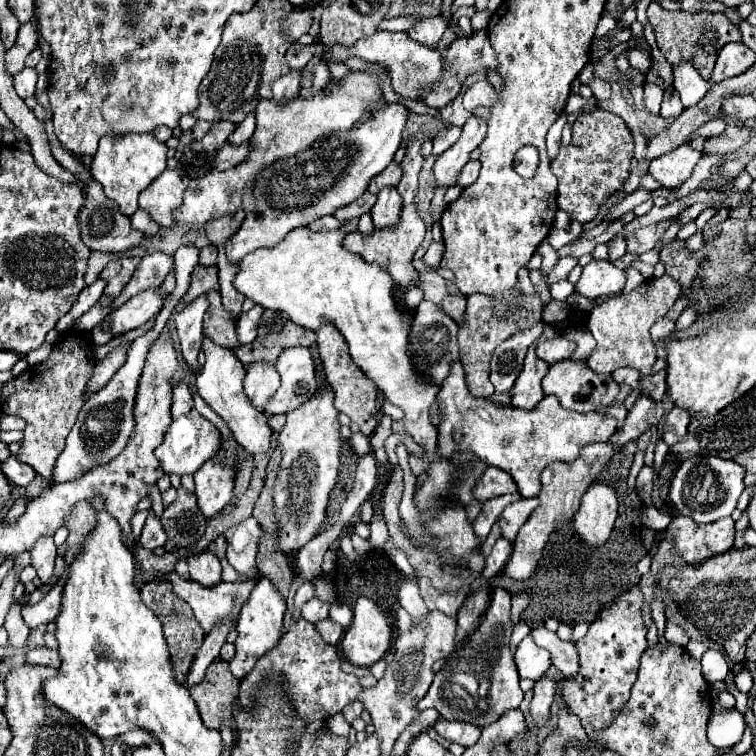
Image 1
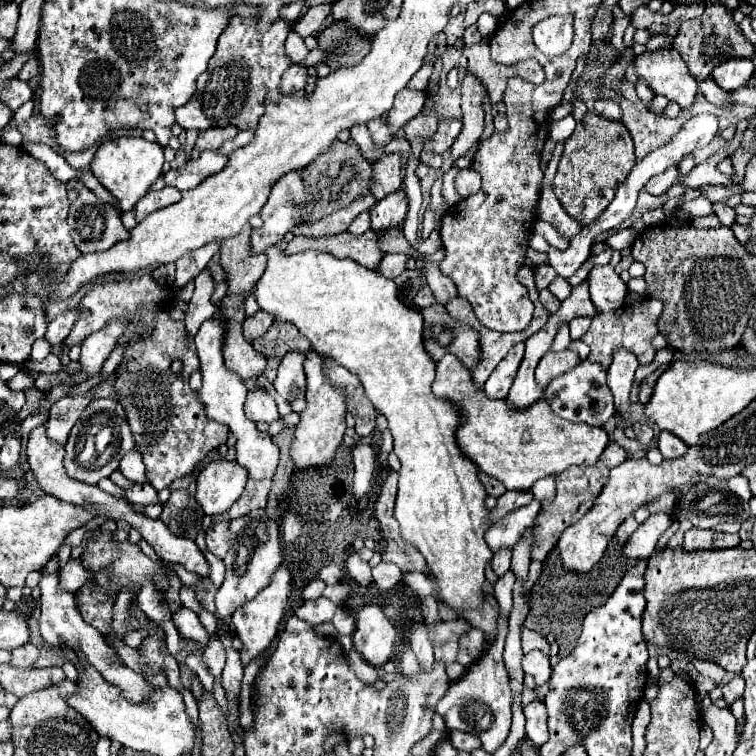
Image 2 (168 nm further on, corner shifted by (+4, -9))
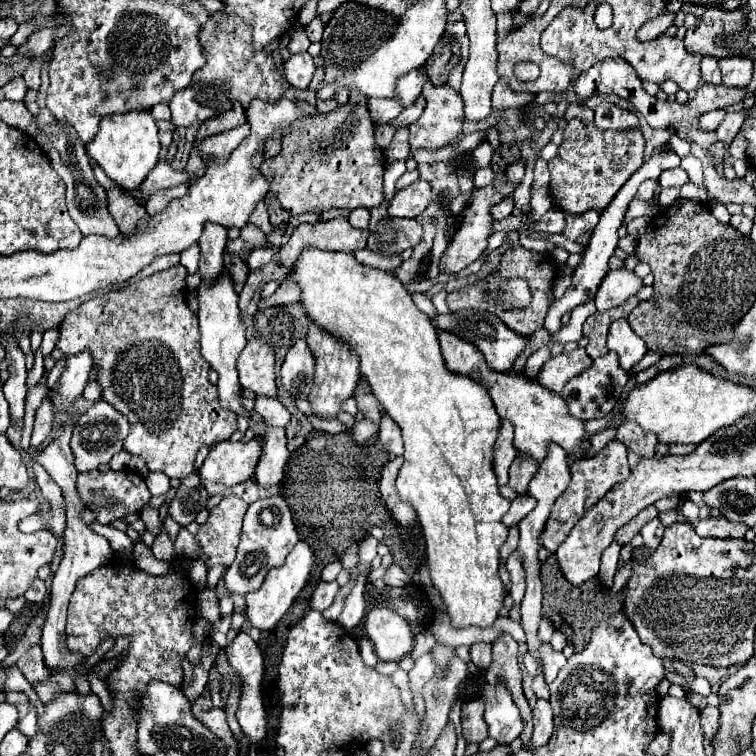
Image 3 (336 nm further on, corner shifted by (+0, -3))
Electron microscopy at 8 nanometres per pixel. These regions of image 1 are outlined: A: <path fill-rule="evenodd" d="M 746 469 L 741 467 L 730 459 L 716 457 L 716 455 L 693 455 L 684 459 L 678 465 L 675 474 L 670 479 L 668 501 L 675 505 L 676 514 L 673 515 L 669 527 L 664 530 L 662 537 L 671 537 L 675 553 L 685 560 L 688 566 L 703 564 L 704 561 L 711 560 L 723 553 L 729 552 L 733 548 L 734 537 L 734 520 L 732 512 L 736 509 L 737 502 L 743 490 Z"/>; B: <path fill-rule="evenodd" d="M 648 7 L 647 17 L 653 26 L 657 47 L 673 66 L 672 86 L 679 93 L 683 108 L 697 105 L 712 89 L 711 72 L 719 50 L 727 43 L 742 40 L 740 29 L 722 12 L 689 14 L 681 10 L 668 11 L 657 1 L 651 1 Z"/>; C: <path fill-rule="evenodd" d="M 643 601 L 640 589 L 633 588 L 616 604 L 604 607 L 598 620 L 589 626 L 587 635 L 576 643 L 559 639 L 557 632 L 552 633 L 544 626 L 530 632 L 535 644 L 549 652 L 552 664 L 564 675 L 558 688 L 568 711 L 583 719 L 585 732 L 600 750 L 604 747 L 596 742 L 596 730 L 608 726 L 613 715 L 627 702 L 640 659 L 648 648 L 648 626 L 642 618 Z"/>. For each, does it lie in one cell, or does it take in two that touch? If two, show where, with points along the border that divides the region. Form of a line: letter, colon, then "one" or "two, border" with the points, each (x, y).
A: two, border (675, 514), (688, 516), (699, 523), (712, 522), (728, 515), (731, 516)
B: two, border (673, 68), (685, 60), (705, 79), (709, 80)
C: two, border (574, 643), (578, 652), (578, 671), (573, 679), (564, 679)

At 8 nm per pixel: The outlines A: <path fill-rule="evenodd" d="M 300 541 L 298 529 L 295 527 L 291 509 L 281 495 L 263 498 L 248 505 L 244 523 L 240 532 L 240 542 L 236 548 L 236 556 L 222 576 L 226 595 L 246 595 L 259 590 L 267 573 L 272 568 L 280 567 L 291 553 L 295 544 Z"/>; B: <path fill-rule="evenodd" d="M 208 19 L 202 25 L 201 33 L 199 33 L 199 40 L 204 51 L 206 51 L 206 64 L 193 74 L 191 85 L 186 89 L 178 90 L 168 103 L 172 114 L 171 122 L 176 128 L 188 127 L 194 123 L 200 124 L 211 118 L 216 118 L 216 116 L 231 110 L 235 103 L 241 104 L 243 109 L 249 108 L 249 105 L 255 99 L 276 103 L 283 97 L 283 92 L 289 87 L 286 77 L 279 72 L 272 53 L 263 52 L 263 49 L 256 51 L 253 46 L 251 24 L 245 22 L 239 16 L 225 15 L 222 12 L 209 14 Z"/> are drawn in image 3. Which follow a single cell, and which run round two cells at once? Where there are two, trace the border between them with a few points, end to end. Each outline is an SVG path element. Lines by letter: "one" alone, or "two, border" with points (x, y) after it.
A: one
B: one

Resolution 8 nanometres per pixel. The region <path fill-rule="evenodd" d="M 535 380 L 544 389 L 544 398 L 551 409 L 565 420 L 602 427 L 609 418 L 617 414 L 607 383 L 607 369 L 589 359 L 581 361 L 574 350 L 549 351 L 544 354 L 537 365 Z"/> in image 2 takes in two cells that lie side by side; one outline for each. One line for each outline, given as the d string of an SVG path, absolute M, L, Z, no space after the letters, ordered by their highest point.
M574 350L549 351L541 357L537 365L535 380L540 388L545 389L551 381L574 369L579 363L581 363L580 356Z
M582 360L574 369L558 376L544 389L544 398L549 402L555 414L565 420L602 427L613 415L616 415L614 398L607 383L607 369L598 362Z

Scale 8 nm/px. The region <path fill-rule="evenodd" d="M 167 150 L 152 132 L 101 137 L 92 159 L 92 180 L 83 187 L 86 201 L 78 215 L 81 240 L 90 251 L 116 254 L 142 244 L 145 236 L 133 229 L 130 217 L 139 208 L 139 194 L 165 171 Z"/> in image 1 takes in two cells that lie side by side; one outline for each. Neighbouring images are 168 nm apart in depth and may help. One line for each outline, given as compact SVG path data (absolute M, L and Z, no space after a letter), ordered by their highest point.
M152 132L106 135L99 140L98 149L92 159L91 178L102 185L105 195L116 201L120 211L130 218L139 208L139 194L165 171L167 150L166 144L155 139Z
M90 180L83 188L86 201L78 215L78 227L81 240L90 251L116 254L142 244L142 240L145 238L144 234L133 229L130 218L120 211L116 201L112 201L105 195L102 185L98 181Z

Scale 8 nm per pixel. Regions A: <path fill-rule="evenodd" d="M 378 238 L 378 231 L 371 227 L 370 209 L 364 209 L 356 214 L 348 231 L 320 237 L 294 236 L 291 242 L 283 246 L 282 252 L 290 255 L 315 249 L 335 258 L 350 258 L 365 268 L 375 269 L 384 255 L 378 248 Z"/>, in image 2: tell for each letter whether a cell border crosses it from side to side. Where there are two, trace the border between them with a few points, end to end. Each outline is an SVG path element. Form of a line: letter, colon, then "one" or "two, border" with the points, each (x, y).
A: two, border (372, 229), (359, 235), (347, 231)

